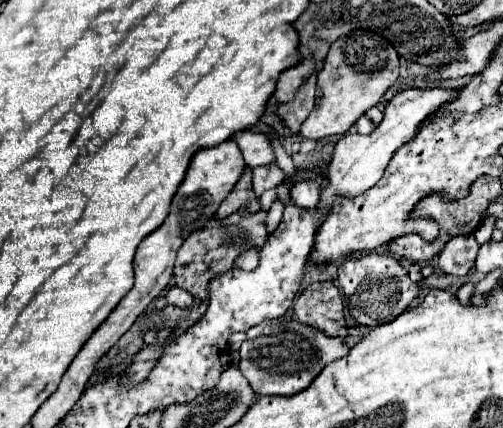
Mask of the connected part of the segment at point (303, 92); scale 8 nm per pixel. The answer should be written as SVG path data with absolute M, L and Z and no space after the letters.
M316 71L298 87L296 95L288 103L276 105L276 115L286 123L292 133L300 131L300 125L314 109L314 91L316 91Z

